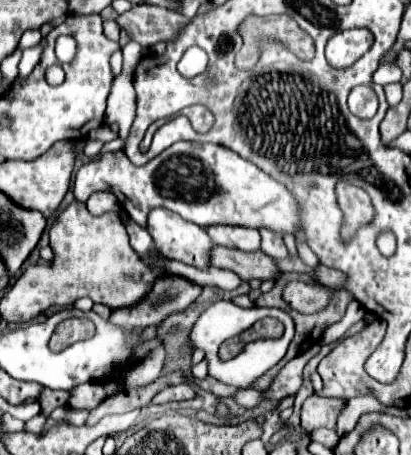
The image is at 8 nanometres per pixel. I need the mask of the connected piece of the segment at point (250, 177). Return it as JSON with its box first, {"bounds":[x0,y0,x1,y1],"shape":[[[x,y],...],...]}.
{"bounds":[73,142,299,234],"shape":[[[177,142],[143,166],[131,164],[123,150],[101,154],[99,158],[79,168],[73,194],[77,200],[85,202],[93,192],[99,190],[113,192],[125,212],[141,226],[147,224],[147,214],[151,208],[163,206],[199,226],[263,226],[279,234],[293,234],[295,230],[299,230],[297,202],[293,200],[289,190],[269,174],[261,174],[255,164],[217,144]]]}

